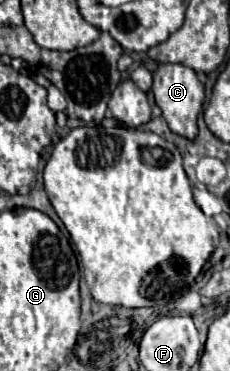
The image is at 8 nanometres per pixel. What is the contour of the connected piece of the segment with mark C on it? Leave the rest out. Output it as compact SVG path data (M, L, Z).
M178 63L158 65L158 69L154 71L152 93L156 97L156 105L162 109L162 117L166 119L170 131L192 141L198 135L196 119L198 119L198 113L200 113L202 103L204 103L204 87L198 81L196 73L190 67L178 65Z

